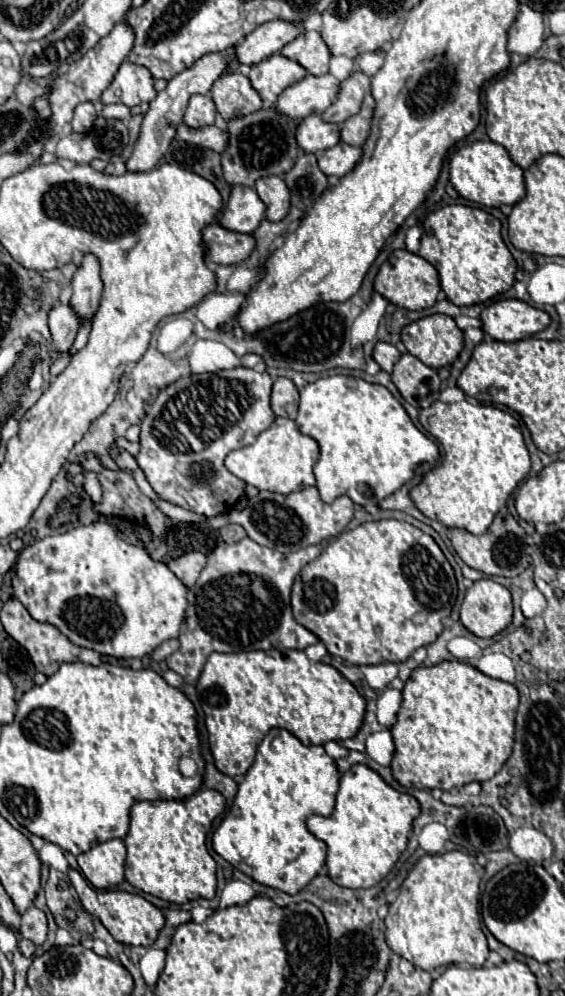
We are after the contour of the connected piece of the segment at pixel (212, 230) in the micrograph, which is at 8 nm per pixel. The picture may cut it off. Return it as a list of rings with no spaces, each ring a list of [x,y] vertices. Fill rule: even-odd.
[[[217,222],[205,226],[203,242],[205,242],[205,260],[215,264],[239,264],[255,248],[255,240],[251,234],[225,230]]]

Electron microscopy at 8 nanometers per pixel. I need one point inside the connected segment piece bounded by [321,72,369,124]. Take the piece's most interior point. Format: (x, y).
(351, 91)

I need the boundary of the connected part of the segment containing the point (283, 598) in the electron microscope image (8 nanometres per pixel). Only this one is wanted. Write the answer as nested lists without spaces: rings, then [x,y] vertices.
[[[243,538],[241,542],[235,544],[225,544],[221,542],[207,560],[207,566],[203,568],[197,584],[189,590],[187,594],[187,616],[185,624],[179,634],[181,648],[171,654],[165,664],[169,670],[177,672],[183,676],[187,684],[197,682],[207,658],[211,652],[247,652],[247,650],[281,650],[281,648],[297,648],[303,650],[311,644],[317,644],[317,636],[311,634],[307,628],[297,624],[293,620],[293,630],[291,630],[291,604],[289,604],[289,594],[291,594],[291,584],[299,570],[315,560],[319,556],[319,550],[315,546],[301,548],[297,552],[289,552],[287,556],[271,550],[267,546],[261,546],[253,542],[251,538]]]

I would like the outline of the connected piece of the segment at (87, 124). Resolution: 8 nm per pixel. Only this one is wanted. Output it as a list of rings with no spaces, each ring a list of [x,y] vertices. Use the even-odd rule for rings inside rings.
[[[81,102],[75,108],[75,116],[73,116],[71,128],[75,132],[87,132],[93,126],[93,120],[95,120],[95,108],[93,108],[93,104],[91,102]]]

